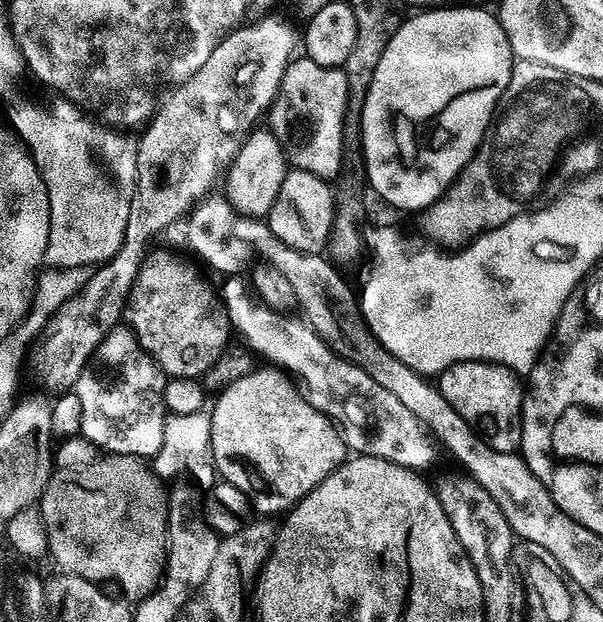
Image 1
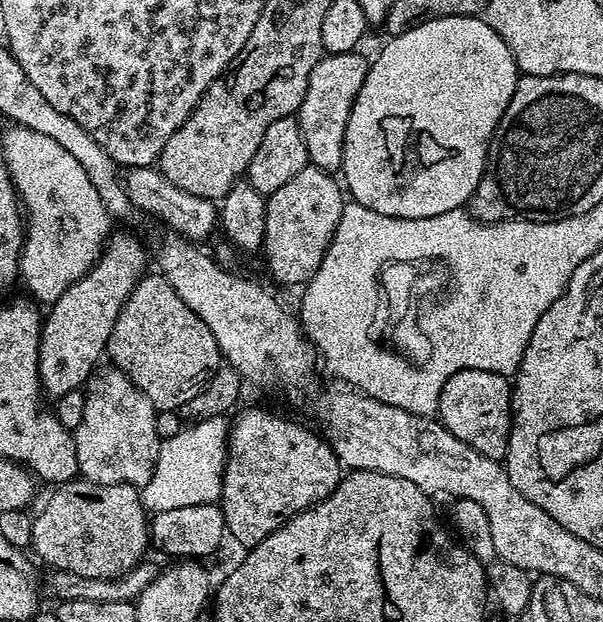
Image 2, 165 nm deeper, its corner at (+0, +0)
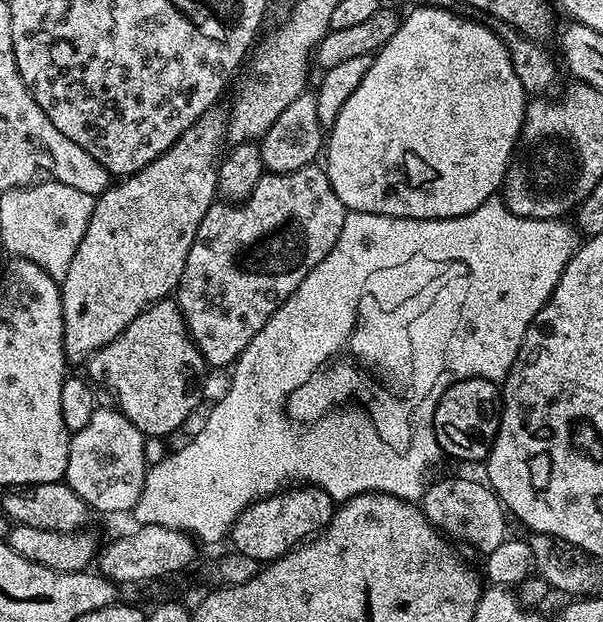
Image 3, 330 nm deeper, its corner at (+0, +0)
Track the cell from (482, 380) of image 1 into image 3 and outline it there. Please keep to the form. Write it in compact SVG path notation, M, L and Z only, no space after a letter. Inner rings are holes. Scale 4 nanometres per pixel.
M470 378L450 385L434 410L432 429L441 453L456 460L487 461L500 429L501 407L502 392L497 381Z

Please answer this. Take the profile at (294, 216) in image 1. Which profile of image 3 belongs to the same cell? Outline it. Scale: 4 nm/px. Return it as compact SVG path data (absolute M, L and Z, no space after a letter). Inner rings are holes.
M309 166L293 172L268 172L258 182L258 186L254 186L254 190L243 202L237 204L213 202L210 210L206 210L206 218L202 218L202 226L198 226L198 234L190 246L190 254L186 258L186 266L182 270L180 286L174 293L174 299L180 305L180 313L184 315L188 332L198 346L205 365L212 367L213 364L216 368L226 367L225 369L235 365L242 350L246 350L246 346L252 341L254 334L258 334L258 330L262 330L262 326L266 326L266 322L274 314L274 310L278 310L278 306L282 306L282 302L286 302L286 298L290 298L290 294L294 294L298 290L302 278L306 278L306 274L310 274L310 270L314 270L314 266L318 266L318 262L322 262L322 258L326 258L326 254L330 254L330 250L338 242L338 238L342 234L342 222L346 215L346 209L338 198L338 194L334 194L334 186L330 186L327 171L323 167L316 167Z

